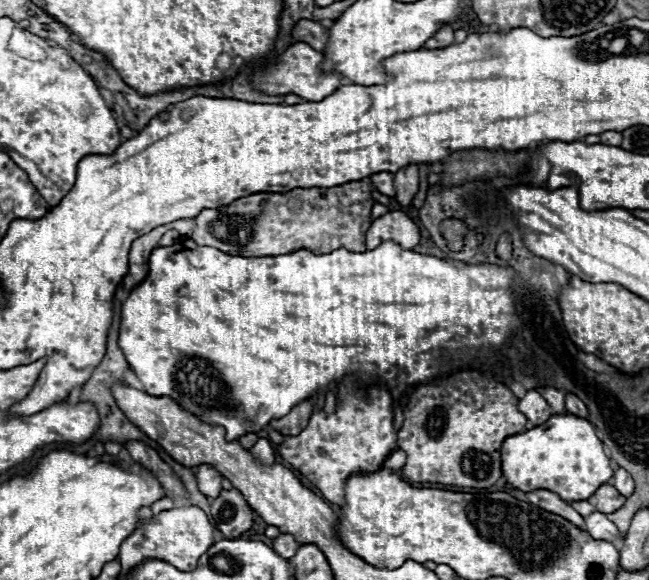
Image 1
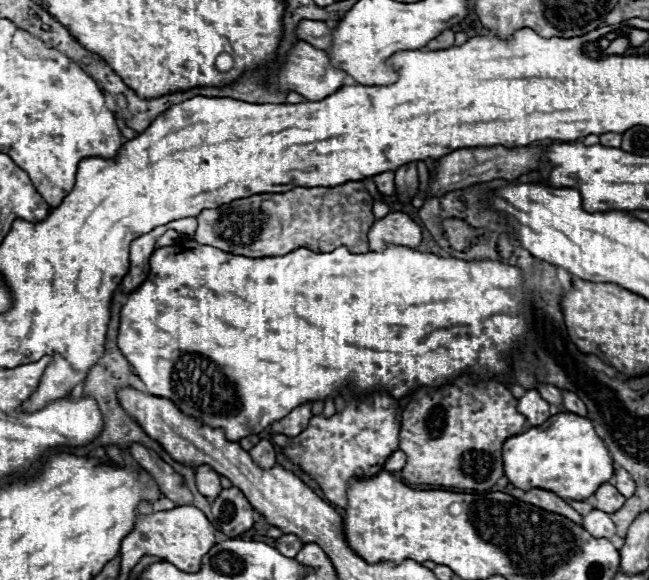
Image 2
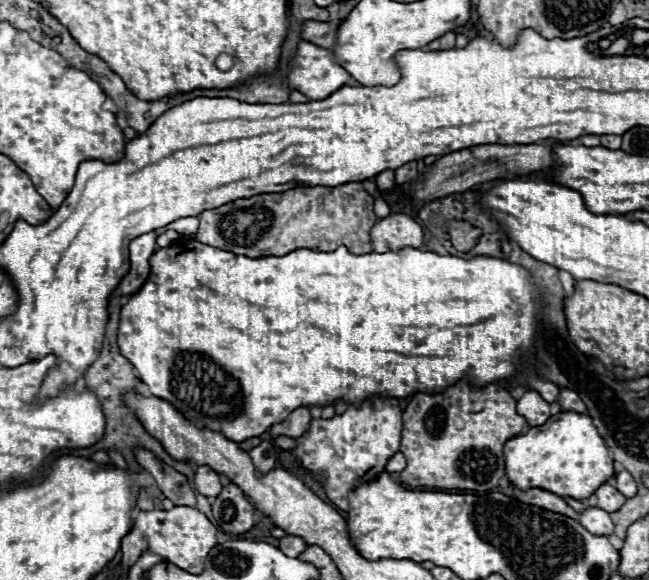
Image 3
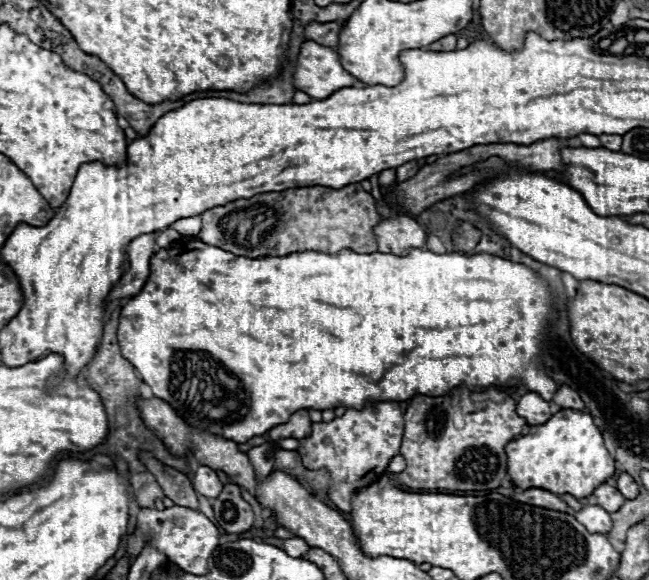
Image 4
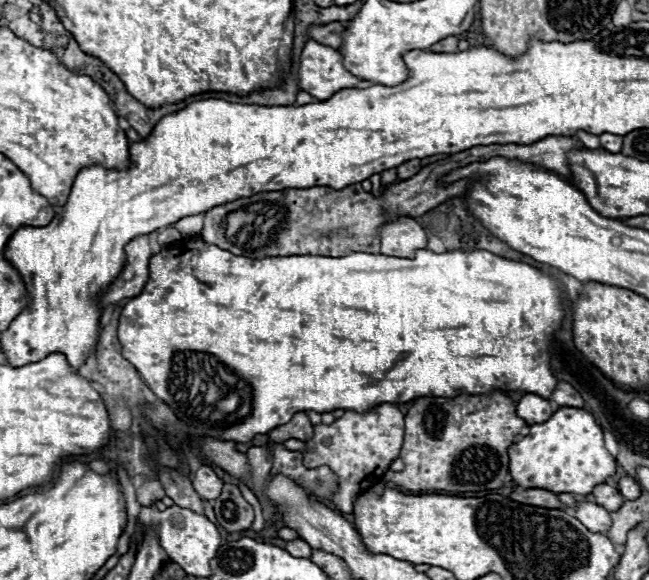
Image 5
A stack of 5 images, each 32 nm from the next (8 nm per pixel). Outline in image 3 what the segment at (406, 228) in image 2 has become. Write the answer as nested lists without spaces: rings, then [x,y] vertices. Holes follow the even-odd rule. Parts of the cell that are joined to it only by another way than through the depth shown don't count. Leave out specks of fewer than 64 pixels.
[[[390,214],[372,226],[370,238],[372,238],[372,248],[376,252],[378,250],[396,250],[396,248],[404,248],[404,246],[420,248],[422,240],[424,240],[424,232],[422,232],[422,226],[418,222],[414,222],[410,216]]]

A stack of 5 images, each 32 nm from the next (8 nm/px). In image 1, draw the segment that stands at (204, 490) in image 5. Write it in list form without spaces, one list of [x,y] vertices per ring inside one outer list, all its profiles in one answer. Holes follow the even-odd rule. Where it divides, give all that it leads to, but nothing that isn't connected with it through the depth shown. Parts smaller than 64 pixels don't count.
[[[202,464],[202,466],[198,468],[196,478],[198,478],[198,488],[200,488],[202,494],[206,494],[206,496],[210,496],[210,498],[216,498],[216,496],[222,492],[222,478],[224,478],[224,476],[222,476],[214,466]]]

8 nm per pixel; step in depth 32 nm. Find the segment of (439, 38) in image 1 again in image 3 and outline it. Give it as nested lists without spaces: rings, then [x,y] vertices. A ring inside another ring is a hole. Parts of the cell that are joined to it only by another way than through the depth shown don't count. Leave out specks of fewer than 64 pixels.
[[[446,32],[444,36],[430,42],[424,50],[450,50],[450,48],[454,48],[454,38],[456,38],[454,32]]]

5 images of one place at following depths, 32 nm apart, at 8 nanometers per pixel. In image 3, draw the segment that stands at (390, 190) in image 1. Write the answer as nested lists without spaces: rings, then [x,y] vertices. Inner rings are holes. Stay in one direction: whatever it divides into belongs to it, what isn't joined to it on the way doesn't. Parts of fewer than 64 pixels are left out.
[[[384,170],[376,176],[376,184],[378,184],[378,190],[380,192],[386,192],[390,194],[394,190],[394,170]]]

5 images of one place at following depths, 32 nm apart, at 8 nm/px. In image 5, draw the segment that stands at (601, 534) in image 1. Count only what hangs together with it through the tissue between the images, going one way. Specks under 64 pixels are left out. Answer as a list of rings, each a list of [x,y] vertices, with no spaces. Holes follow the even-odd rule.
[[[578,502],[580,506],[576,508],[576,518],[590,530],[590,532],[606,532],[612,526],[610,512],[606,512],[598,504],[590,502]]]

